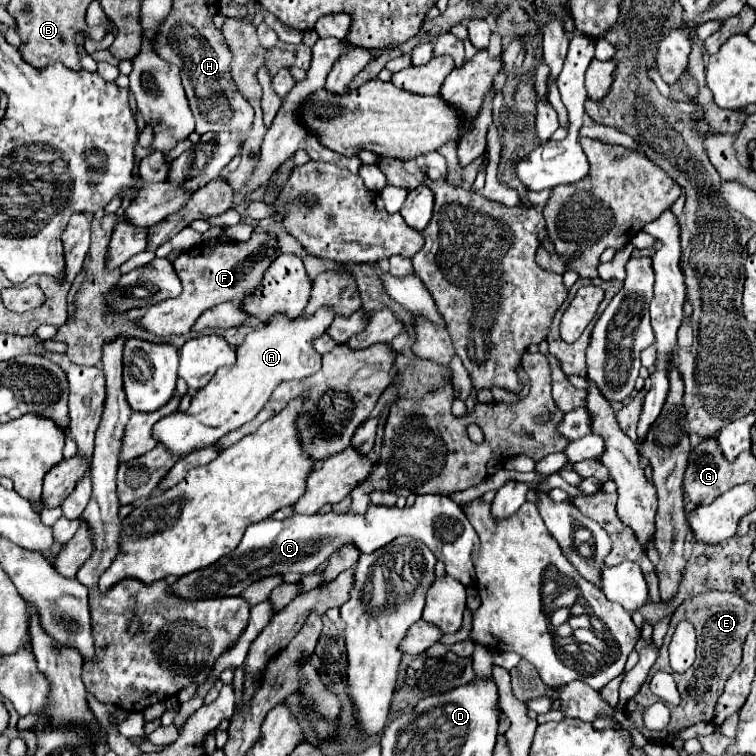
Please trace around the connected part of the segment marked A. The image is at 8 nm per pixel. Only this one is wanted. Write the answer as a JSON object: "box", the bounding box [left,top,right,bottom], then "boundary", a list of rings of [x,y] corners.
{"box":[152,307,334,457],"boundary":[[[322,307],[312,317],[300,317],[294,321],[284,315],[276,315],[272,323],[246,337],[246,341],[238,347],[238,361],[232,367],[220,367],[208,385],[194,393],[192,403],[184,413],[174,411],[172,415],[162,417],[152,427],[152,437],[172,455],[186,457],[196,449],[214,445],[226,433],[252,421],[280,381],[304,379],[320,369],[322,363],[318,351],[314,349],[314,341],[330,327],[332,319],[334,313],[328,307]]]}

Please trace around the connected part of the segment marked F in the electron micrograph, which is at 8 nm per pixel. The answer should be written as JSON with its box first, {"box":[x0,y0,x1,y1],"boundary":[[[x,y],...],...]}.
{"box":[136,231,280,337],"boundary":[[[254,231],[246,243],[222,243],[216,247],[200,245],[192,251],[180,253],[174,261],[174,271],[182,281],[182,293],[174,299],[160,301],[146,309],[146,313],[136,321],[136,325],[152,335],[170,337],[188,333],[192,323],[210,307],[224,301],[242,301],[254,287],[262,281],[264,271],[280,255],[276,237],[270,237],[264,231]]]}

